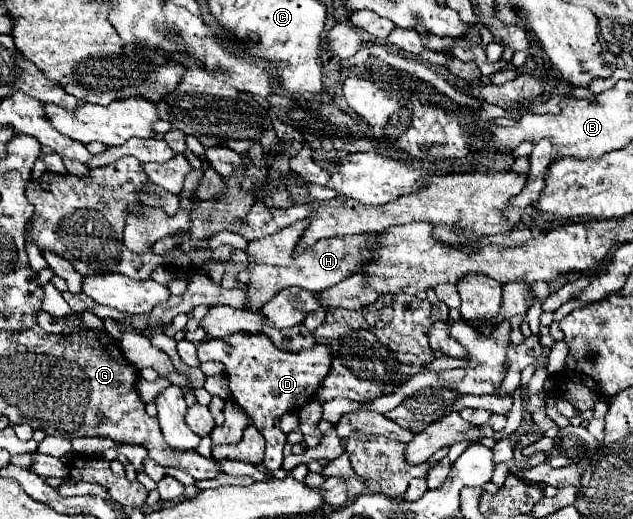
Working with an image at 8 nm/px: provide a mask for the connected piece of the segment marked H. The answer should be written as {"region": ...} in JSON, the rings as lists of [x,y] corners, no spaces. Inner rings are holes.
{"region":[[[297,221],[279,233],[273,233],[269,237],[251,241],[247,245],[249,255],[249,281],[247,281],[247,299],[251,305],[247,305],[249,311],[259,311],[265,301],[269,301],[275,293],[279,293],[285,287],[301,287],[309,291],[323,291],[331,285],[337,285],[345,277],[353,275],[369,257],[369,249],[365,247],[367,241],[375,241],[377,235],[345,235],[345,237],[331,237],[317,241],[313,247],[307,247],[301,255],[293,257],[295,245],[299,241],[299,233],[305,231],[305,221]]]}

